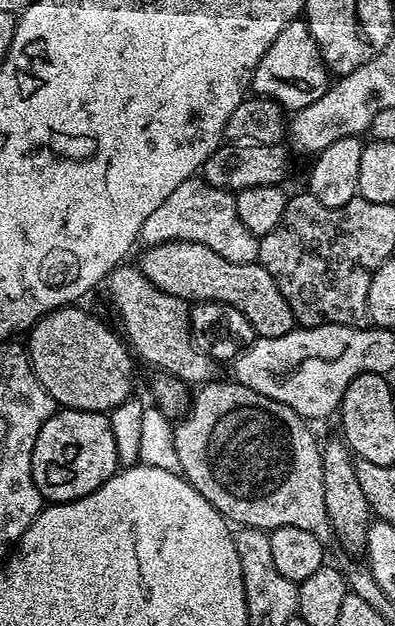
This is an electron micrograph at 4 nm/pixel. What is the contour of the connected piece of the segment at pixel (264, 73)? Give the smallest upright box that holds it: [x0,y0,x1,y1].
[250,17,328,113]

